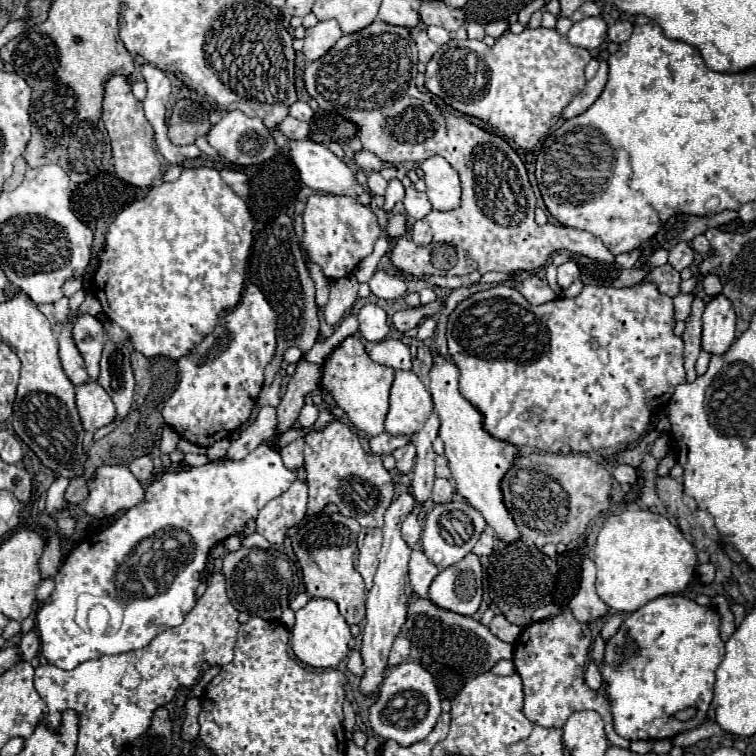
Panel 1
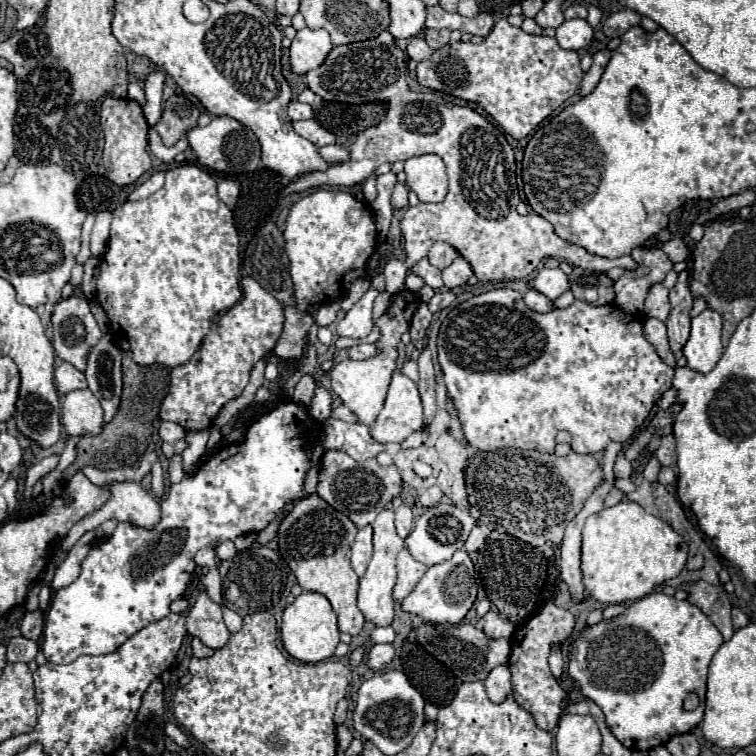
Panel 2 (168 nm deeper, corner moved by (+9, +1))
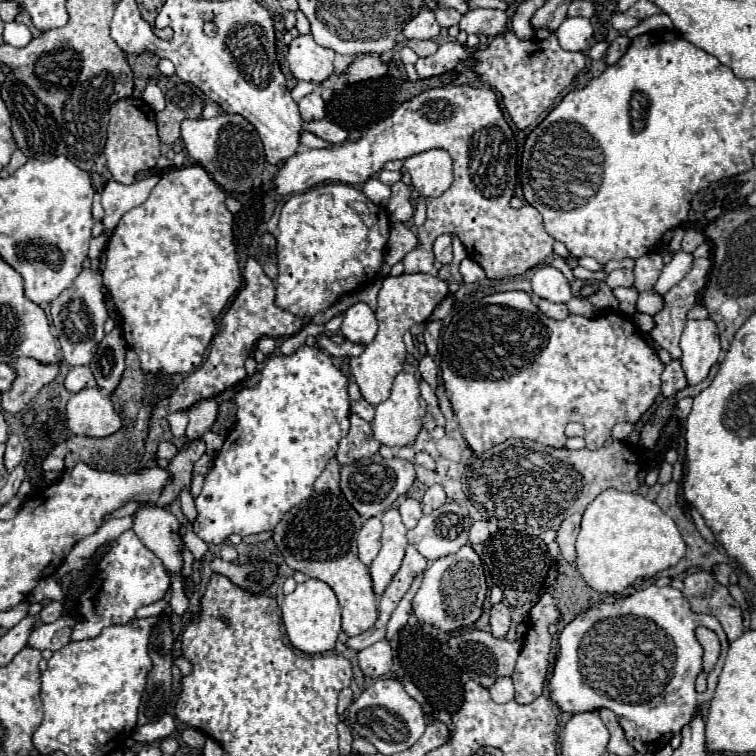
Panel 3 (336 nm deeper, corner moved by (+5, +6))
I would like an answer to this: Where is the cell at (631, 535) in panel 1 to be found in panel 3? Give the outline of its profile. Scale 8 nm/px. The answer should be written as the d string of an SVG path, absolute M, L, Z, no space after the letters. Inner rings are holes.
M610 488L586 508L576 552L576 568L588 586L596 592L618 594L630 588L638 578L652 578L676 566L686 554L686 544L674 520L654 502L634 492L626 494Z

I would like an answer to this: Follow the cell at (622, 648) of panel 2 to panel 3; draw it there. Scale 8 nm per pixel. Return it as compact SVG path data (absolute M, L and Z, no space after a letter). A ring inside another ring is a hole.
M648 586L636 590L626 598L620 598L612 604L596 604L590 610L576 616L558 638L560 652L556 656L554 676L550 680L550 698L560 706L562 712L588 712L598 708L610 708L636 752L658 752L664 748L674 734L678 734L686 724L690 724L700 710L702 718L708 716L708 706L714 696L718 674L724 664L728 640L720 622L710 614L696 614L690 610L688 600L680 590L672 586ZM706 626L714 630L720 638L722 652L714 666L714 672L708 674L706 692L698 694L694 690L694 680L702 670L702 646L696 640L694 630Z

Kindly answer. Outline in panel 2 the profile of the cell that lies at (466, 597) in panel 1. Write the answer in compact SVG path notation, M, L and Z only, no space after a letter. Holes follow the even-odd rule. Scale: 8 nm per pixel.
M464 549L456 551L452 559L440 563L440 565L432 565L424 577L418 581L418 585L414 587L414 591L402 601L402 611L416 615L432 625L458 625L466 613L470 611L470 607L476 601L476 579L474 579L474 565L468 557L468 553Z

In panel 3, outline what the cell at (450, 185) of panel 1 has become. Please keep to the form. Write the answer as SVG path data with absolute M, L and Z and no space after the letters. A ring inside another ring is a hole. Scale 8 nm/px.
M426 150L404 160L416 192L424 198L444 194L452 184L452 160L446 150Z

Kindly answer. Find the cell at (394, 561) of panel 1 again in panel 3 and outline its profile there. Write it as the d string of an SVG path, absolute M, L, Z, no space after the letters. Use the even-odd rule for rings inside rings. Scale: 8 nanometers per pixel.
M390 508L382 514L382 550L370 566L374 594L382 596L392 578L396 576L406 550L406 526L402 524L400 512Z

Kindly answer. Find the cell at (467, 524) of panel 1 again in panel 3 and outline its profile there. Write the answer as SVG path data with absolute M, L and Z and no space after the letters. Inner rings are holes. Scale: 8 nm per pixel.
M446 502L432 514L424 514L416 528L408 530L408 542L434 562L458 552L468 542L470 518L458 502Z

